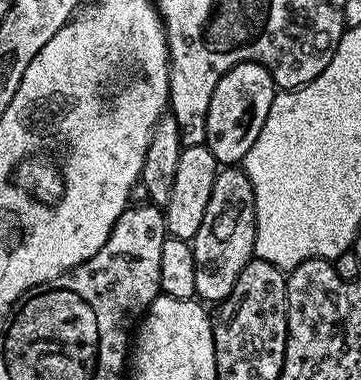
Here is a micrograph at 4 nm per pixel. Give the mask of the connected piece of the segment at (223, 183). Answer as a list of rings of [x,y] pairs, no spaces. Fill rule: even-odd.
[[[219,175],[212,184],[212,193],[208,205],[204,209],[204,219],[200,229],[192,240],[195,263],[195,293],[194,297],[202,303],[221,303],[228,295],[232,295],[232,287],[236,287],[236,279],[240,279],[240,271],[254,257],[254,192],[252,183],[245,175],[225,177]]]

